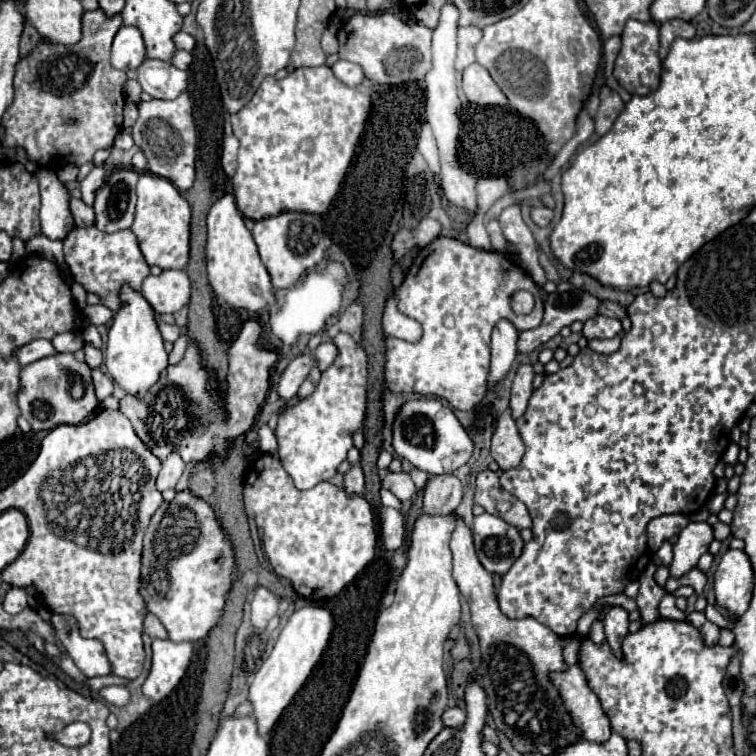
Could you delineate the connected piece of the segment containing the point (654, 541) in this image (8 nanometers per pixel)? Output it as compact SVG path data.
M663 515L663 517L651 519L649 525L647 525L647 543L649 543L649 547L653 551L657 551L663 541L677 535L687 523L689 523L689 519L685 515Z

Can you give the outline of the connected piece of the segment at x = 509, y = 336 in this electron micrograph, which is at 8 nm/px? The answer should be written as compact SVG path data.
M507 319L497 321L491 333L491 373L489 373L489 391L495 387L499 379L503 379L515 361L517 355L517 339L519 331Z

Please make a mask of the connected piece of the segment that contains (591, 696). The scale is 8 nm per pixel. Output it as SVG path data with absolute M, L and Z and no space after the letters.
M571 665L563 673L551 673L551 681L559 685L563 707L571 713L571 721L583 731L583 739L605 743L611 737L611 725L597 695L589 689L583 671L577 665Z

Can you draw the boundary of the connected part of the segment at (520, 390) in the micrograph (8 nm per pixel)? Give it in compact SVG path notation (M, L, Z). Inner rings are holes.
M521 365L517 369L517 375L513 379L513 387L511 387L511 411L513 411L513 417L519 419L525 409L527 409L527 403L529 403L529 397L533 393L533 367L531 365Z

